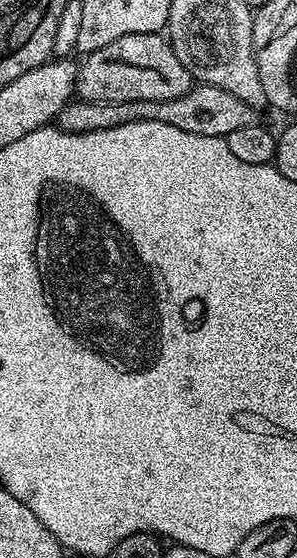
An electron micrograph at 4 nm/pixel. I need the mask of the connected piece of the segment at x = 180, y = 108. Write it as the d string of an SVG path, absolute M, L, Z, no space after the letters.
M205 84L191 85L184 96L176 96L176 100L128 100L127 102L83 102L72 100L60 111L56 119L59 130L67 130L73 134L94 132L100 128L114 128L129 122L159 122L172 124L172 128L184 128L184 132L196 132L196 136L212 136L226 138L228 132L236 132L239 128L248 128L259 121L259 111L255 107L244 104L240 96L232 96L232 92L224 92L224 88Z

